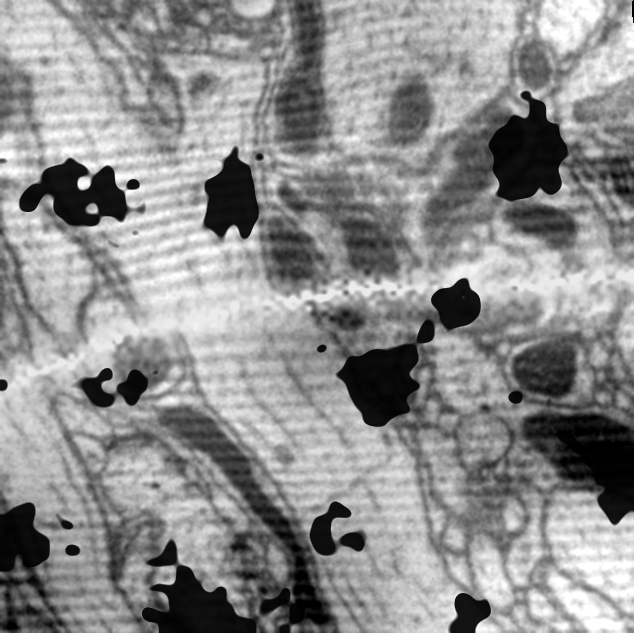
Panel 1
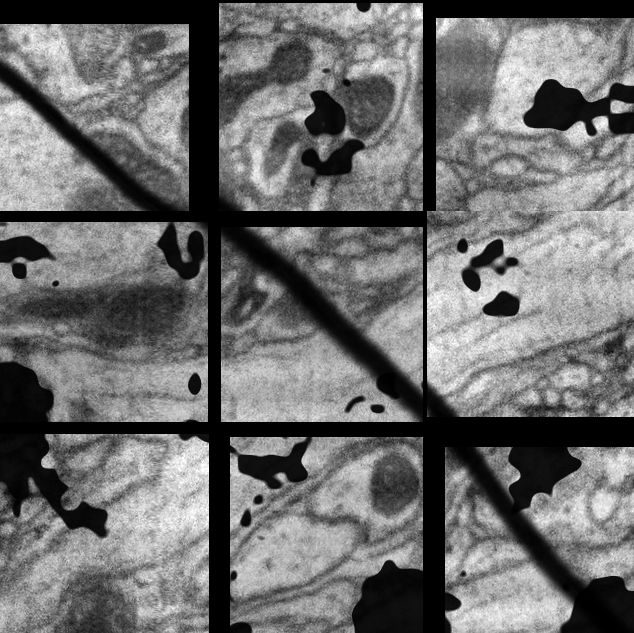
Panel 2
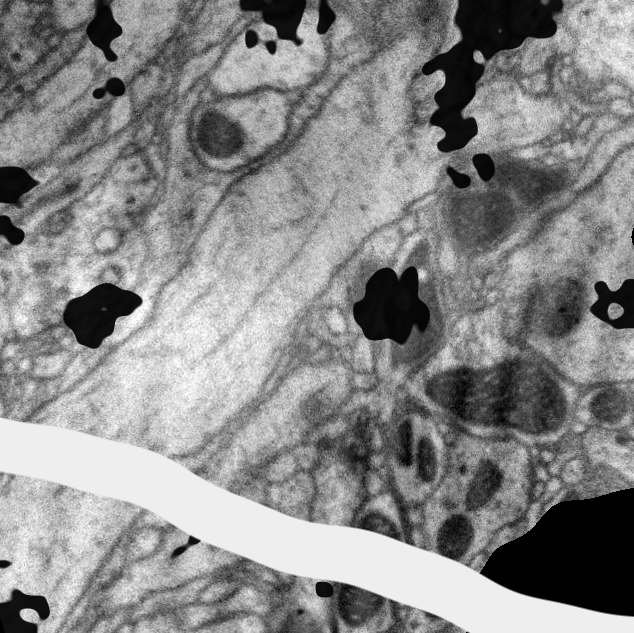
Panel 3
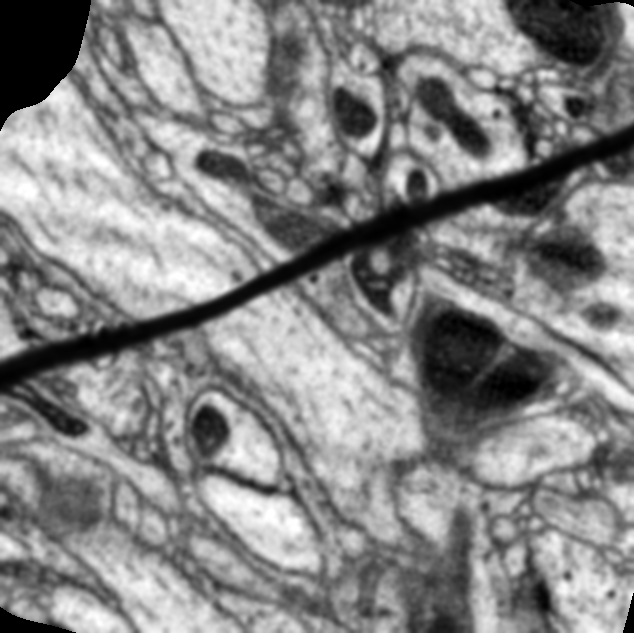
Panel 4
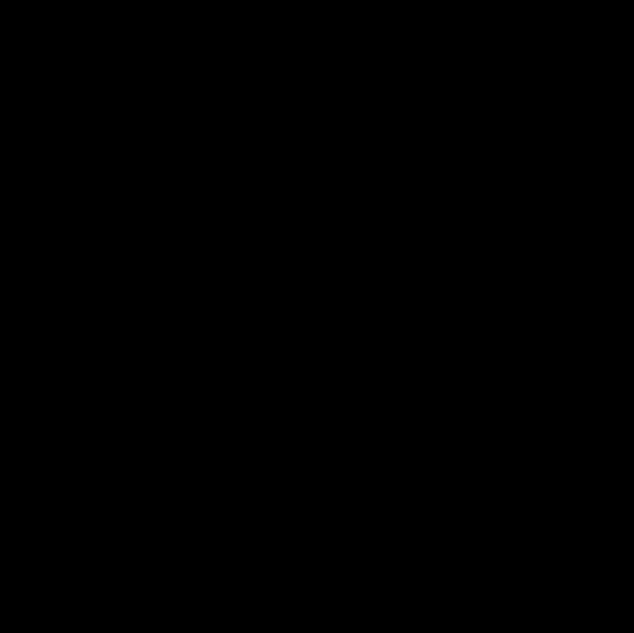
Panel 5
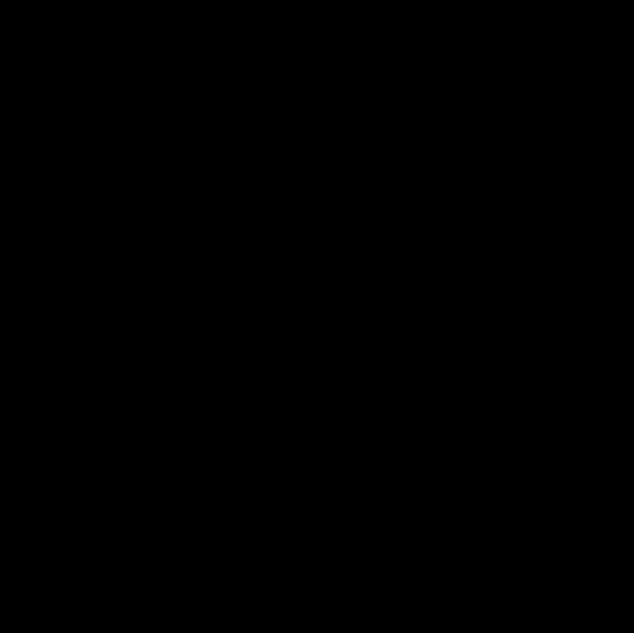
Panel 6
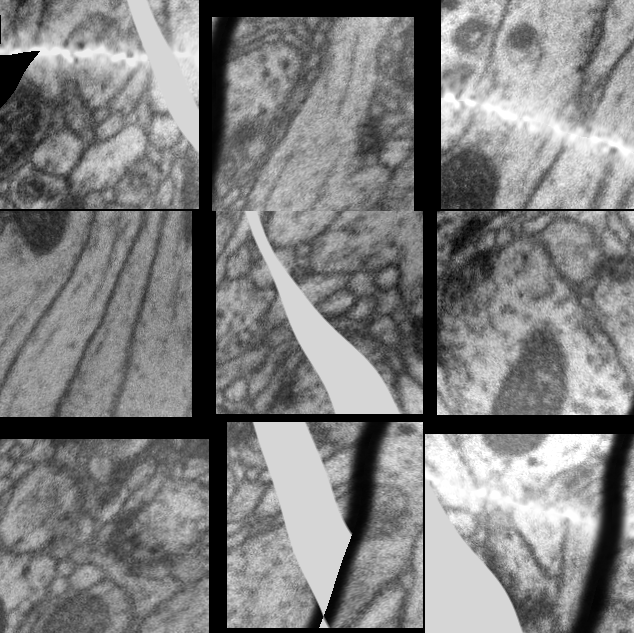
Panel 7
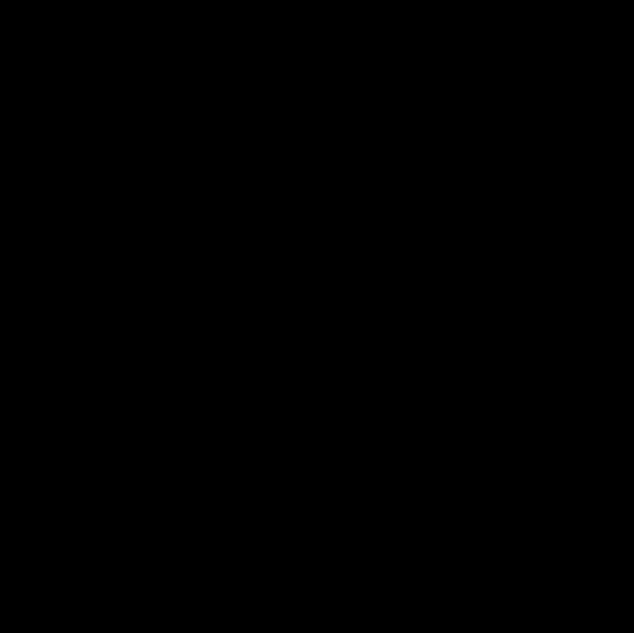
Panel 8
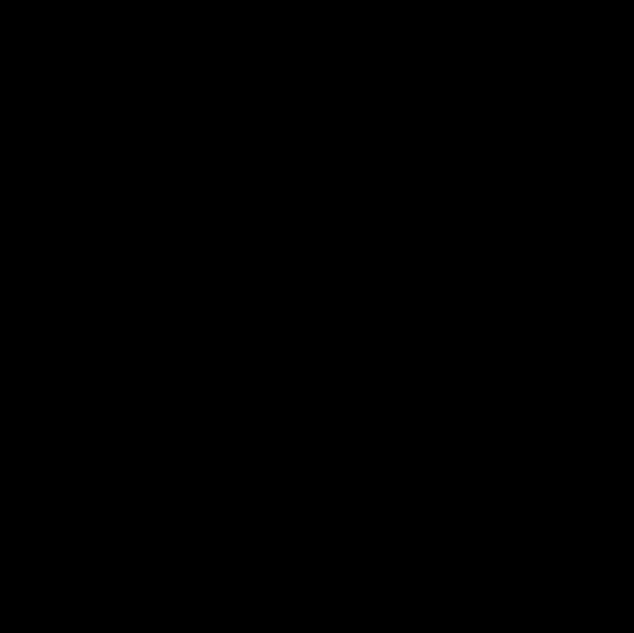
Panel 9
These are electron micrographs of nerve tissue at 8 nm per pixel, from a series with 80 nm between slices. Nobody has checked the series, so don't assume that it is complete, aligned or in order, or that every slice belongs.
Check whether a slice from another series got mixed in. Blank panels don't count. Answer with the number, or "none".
7

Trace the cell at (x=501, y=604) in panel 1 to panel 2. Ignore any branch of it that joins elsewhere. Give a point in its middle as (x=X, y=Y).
(x=570, y=193)

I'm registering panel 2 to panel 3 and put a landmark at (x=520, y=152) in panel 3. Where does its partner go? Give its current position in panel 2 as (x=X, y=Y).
(x=84, y=349)

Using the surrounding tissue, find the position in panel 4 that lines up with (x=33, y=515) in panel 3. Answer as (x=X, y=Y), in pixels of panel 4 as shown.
(x=53, y=188)

